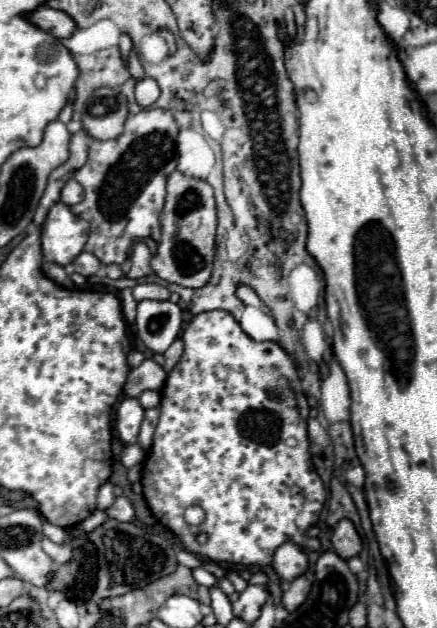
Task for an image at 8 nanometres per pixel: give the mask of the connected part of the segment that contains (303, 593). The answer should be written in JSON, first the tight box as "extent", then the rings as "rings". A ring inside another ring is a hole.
{"extent":[282,572,314,612],"rings":[[[306,572],[306,574],[298,576],[296,580],[292,580],[290,588],[284,592],[284,598],[282,598],[284,608],[294,612],[304,602],[304,598],[308,596],[312,582],[314,582],[314,572]]]}

